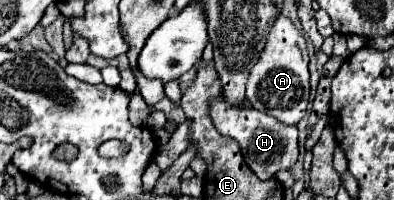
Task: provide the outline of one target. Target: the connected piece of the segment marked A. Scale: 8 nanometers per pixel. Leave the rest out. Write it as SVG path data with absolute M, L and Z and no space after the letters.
M278 16L266 38L264 50L258 62L252 66L246 82L246 100L260 112L278 118L282 124L298 124L306 114L310 98L310 72L308 72L308 50L306 38L286 18Z

